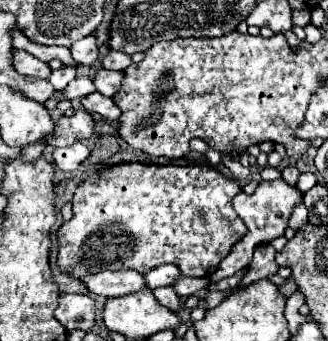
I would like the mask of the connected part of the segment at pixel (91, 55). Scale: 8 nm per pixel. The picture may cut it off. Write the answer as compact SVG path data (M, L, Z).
M90 35L90 37L84 37L82 41L76 41L76 43L70 47L70 53L72 53L72 59L74 59L78 65L92 65L92 63L98 59L96 37Z

